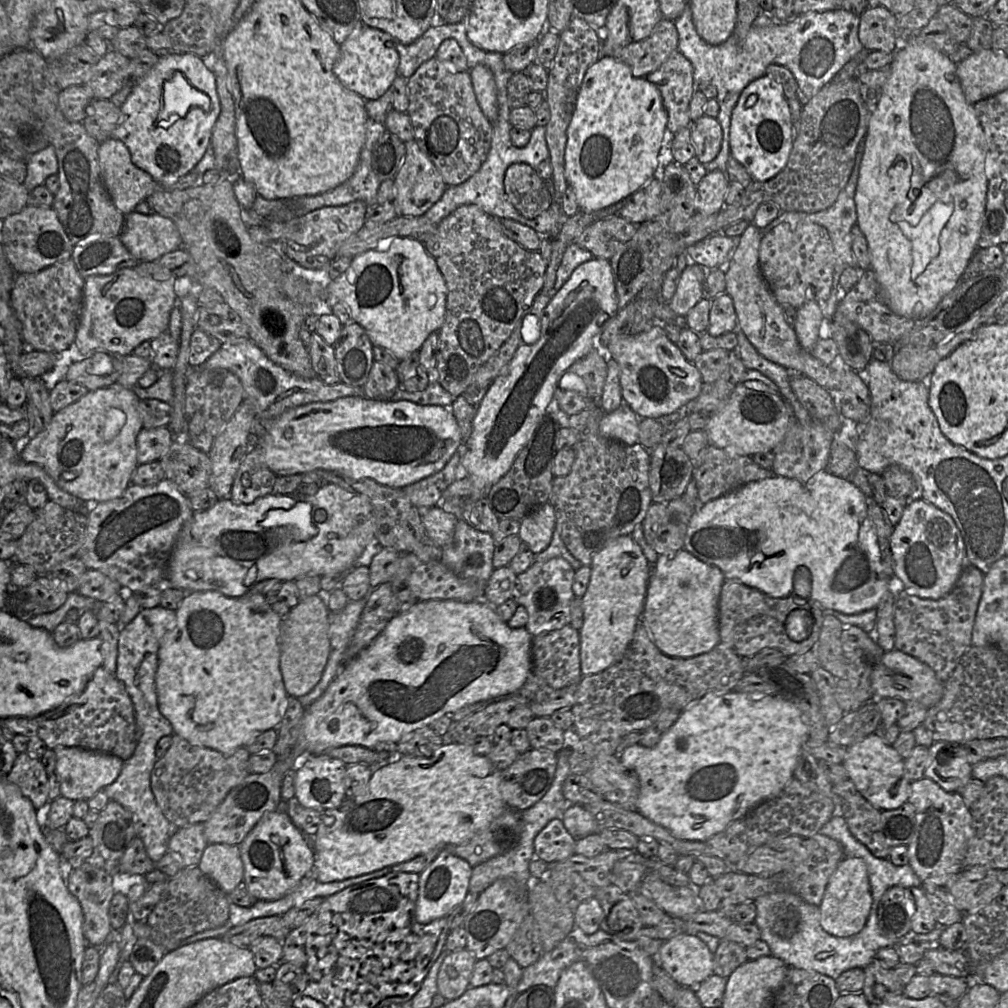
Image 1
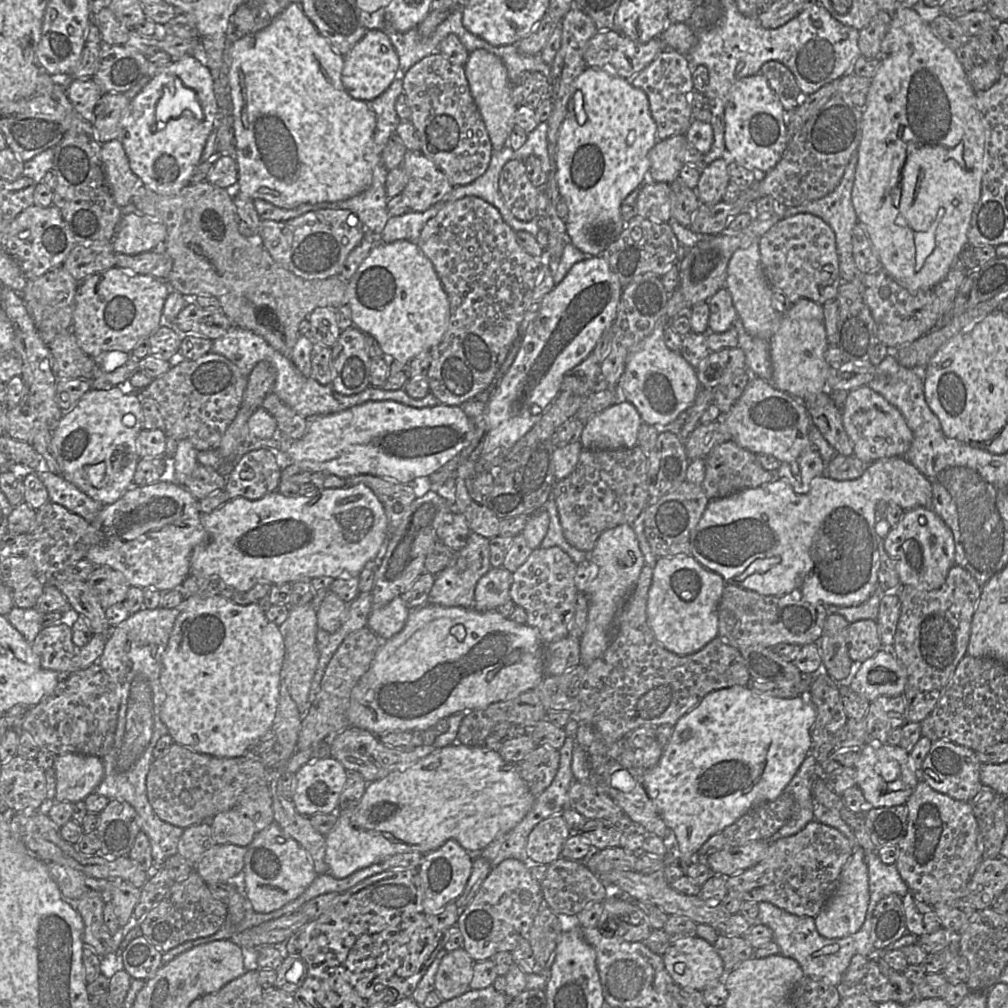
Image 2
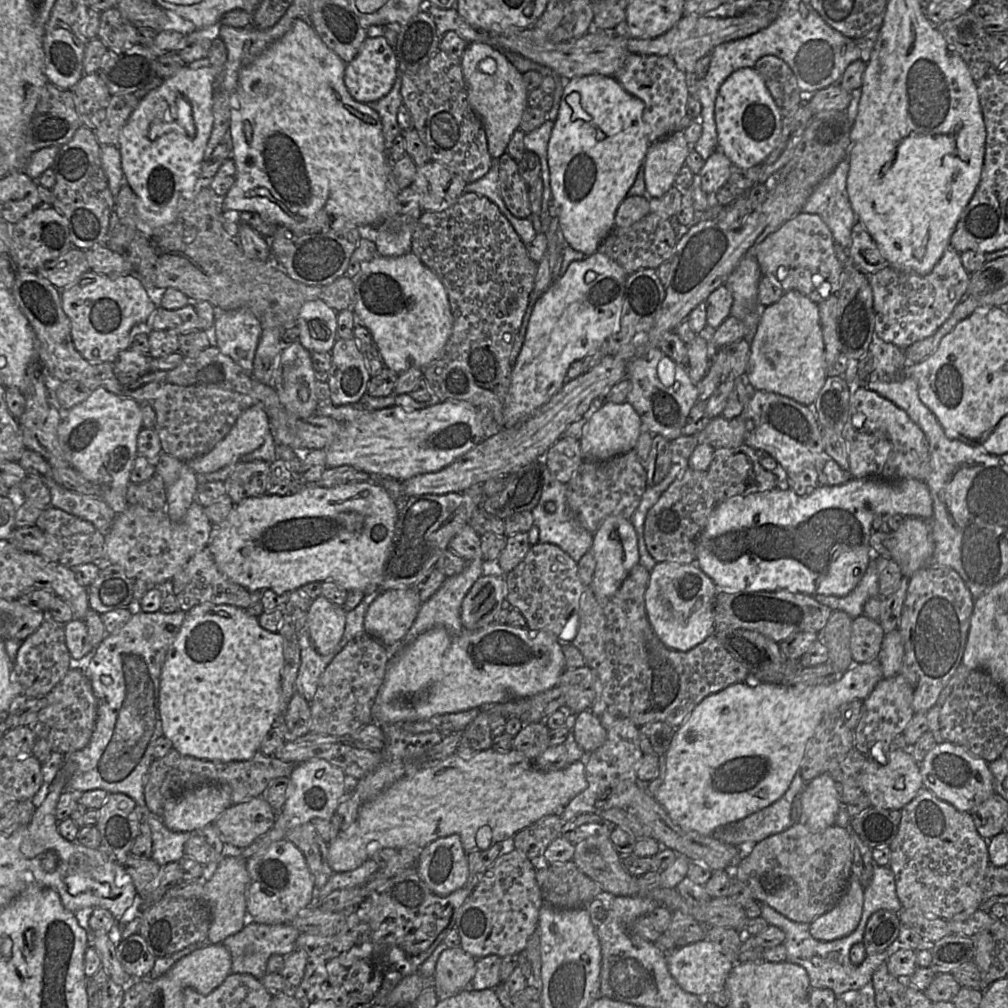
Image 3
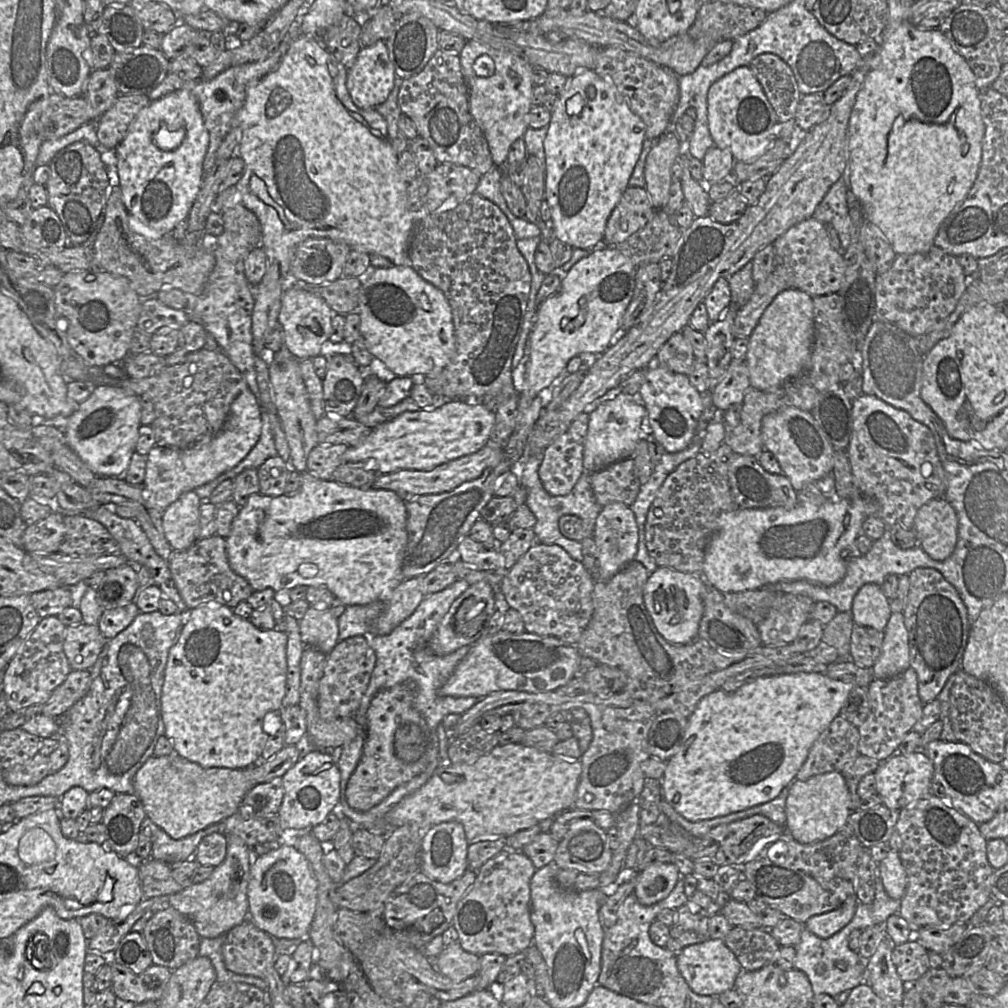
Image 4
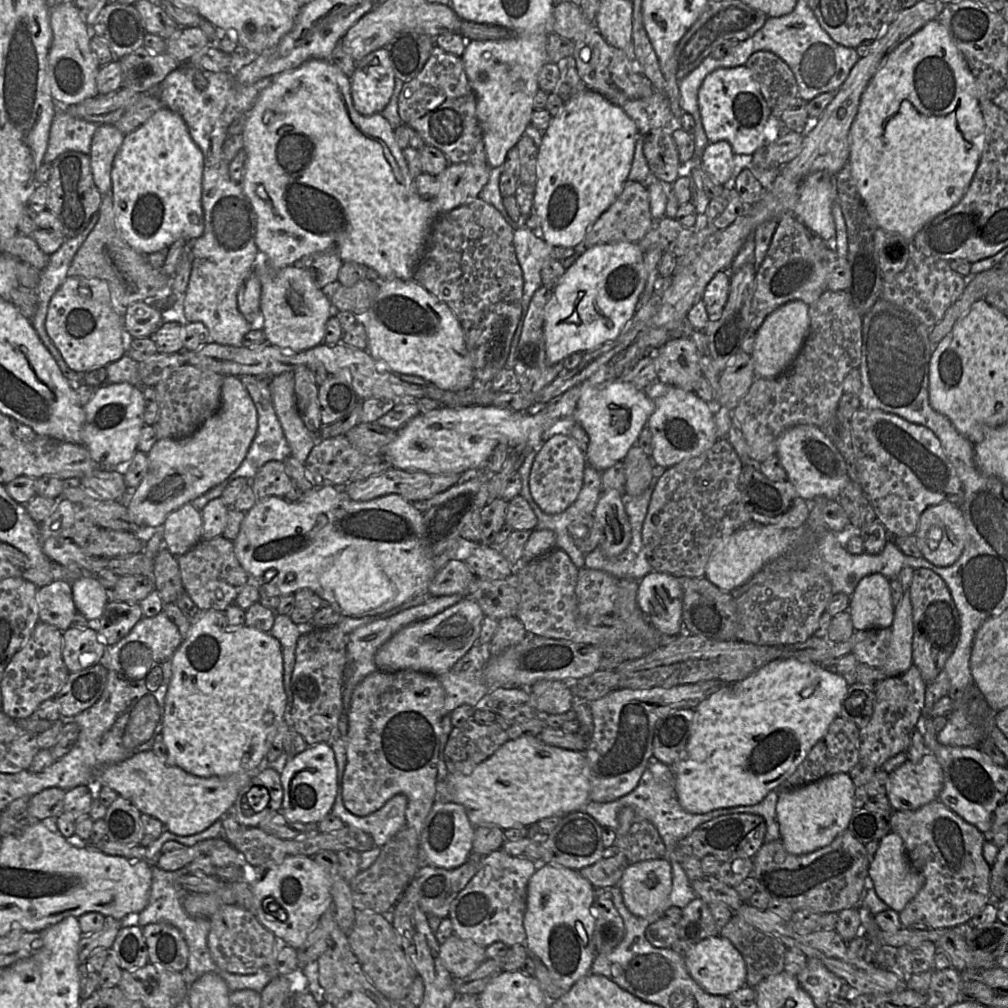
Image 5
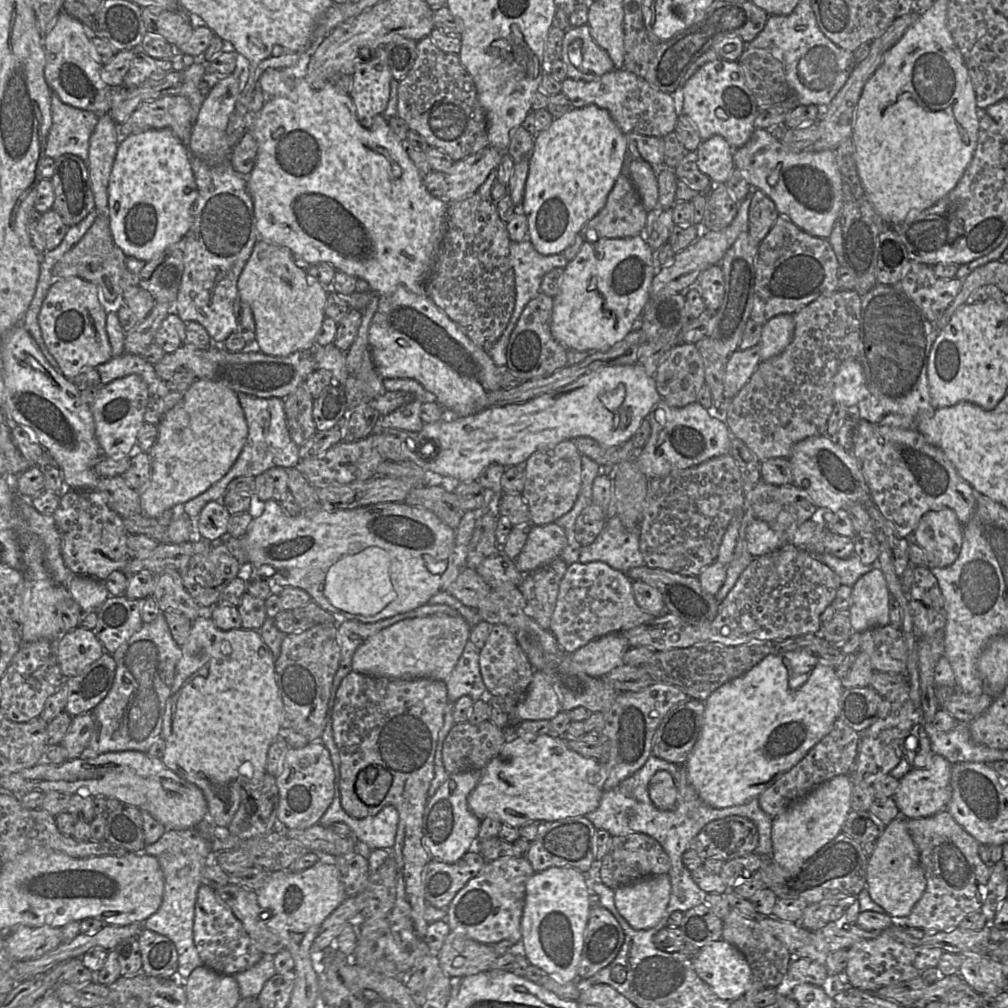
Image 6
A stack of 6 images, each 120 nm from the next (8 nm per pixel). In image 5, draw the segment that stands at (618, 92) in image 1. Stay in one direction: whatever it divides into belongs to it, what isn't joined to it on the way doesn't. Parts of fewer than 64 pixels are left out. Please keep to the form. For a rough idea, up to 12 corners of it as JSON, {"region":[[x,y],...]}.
{"region":[[588,88],[538,150],[543,239],[575,247],[628,180],[635,122]]}

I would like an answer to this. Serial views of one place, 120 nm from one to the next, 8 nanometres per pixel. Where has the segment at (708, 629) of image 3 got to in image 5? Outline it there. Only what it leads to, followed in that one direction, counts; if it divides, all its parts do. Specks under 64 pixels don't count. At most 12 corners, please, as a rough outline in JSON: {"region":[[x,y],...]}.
{"region":[[652,570],[637,602],[665,635],[684,632],[679,578]]}

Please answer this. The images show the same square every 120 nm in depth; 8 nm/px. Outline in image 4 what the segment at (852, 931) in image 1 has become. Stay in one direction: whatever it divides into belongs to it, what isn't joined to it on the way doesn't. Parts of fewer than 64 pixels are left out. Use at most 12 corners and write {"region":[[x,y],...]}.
{"region":[[857,895],[810,917],[805,926],[828,938],[852,920]]}

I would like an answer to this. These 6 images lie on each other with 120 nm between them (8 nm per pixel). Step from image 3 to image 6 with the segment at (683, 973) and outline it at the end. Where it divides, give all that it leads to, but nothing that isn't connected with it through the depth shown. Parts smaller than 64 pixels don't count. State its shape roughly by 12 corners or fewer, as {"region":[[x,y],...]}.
{"region":[[724,939],[690,960],[721,999],[736,1000],[751,985],[751,968]]}

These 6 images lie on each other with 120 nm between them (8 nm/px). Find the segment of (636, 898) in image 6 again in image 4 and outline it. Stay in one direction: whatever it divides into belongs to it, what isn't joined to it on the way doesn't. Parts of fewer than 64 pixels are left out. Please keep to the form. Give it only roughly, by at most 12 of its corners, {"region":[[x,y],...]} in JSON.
{"region":[[671,862],[637,871],[634,894],[652,905],[667,897],[681,876]]}

